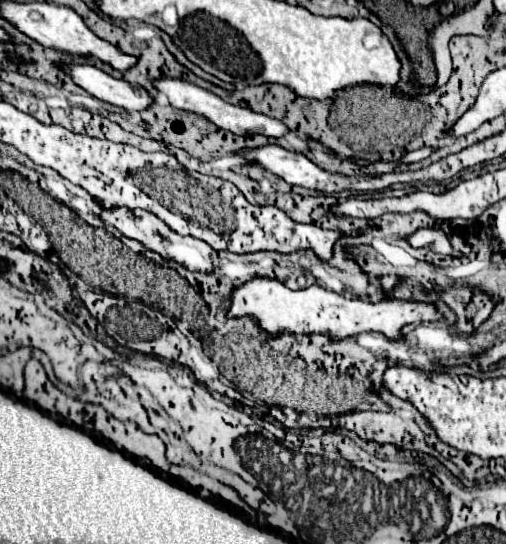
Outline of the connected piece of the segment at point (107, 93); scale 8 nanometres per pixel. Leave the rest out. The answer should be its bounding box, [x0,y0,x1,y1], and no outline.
[56,63,152,111]

